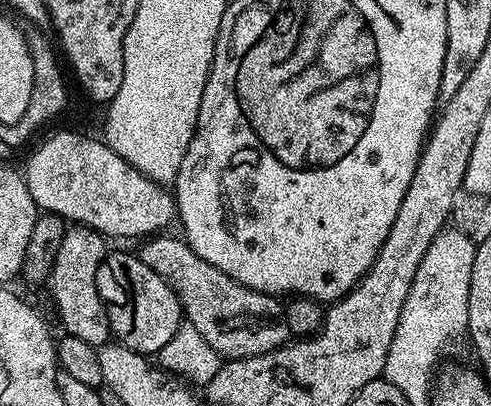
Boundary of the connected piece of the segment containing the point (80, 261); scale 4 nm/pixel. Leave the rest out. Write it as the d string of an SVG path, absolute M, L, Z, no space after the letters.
M70 225L63 236L63 244L59 244L59 256L55 256L55 264L47 283L47 289L53 293L53 302L57 305L57 318L61 321L62 331L71 336L79 336L79 340L87 340L87 344L98 348L111 338L105 302L99 296L95 284L97 269L107 253L105 245L107 239L104 234L89 226Z

